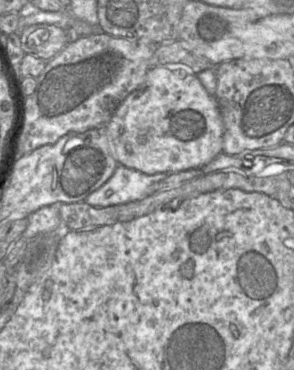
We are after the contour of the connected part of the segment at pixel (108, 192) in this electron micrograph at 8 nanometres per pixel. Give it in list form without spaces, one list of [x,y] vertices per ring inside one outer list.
[[[118,164],[112,176],[84,200],[93,207],[107,207],[139,201],[148,196],[149,187],[169,173],[145,174]]]

